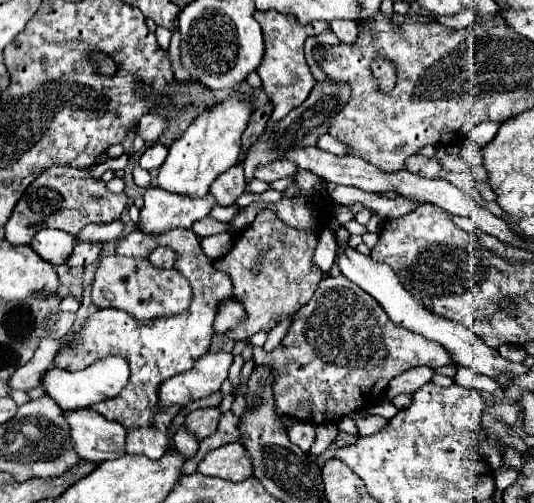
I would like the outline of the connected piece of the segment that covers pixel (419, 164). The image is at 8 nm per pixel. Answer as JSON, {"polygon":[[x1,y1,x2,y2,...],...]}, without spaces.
{"polygon":[[415,154,415,156,407,158,405,170,411,172,411,174,417,174,421,178,439,178,439,174,441,174,443,168,439,166,437,158,425,158,425,156]]}

